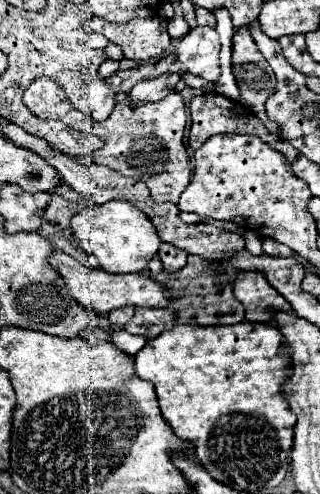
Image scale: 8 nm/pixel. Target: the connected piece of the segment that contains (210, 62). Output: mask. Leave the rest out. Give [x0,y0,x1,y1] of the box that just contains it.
[177,26,219,82]

